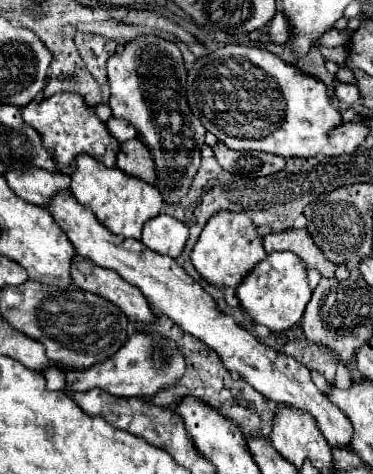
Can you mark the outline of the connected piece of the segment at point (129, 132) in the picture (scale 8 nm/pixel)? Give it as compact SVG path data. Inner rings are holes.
M110 116L104 124L106 124L106 128L110 130L110 134L112 134L116 140L120 140L120 142L126 142L126 140L136 138L134 128L130 128L130 124L126 124L126 120L118 120L118 118Z

